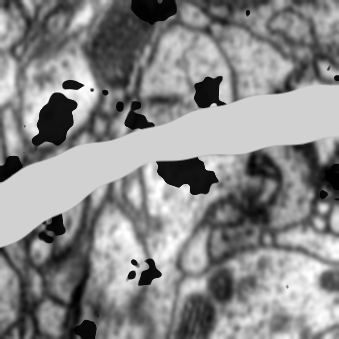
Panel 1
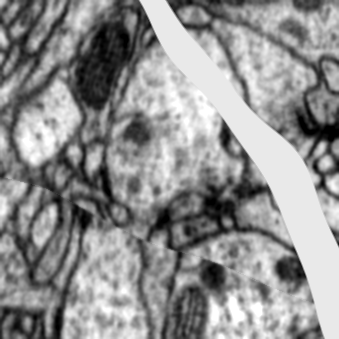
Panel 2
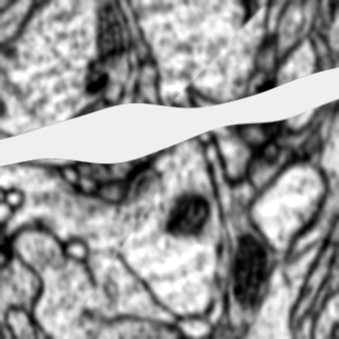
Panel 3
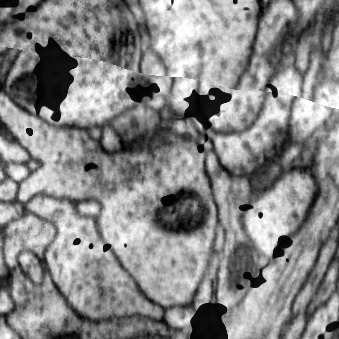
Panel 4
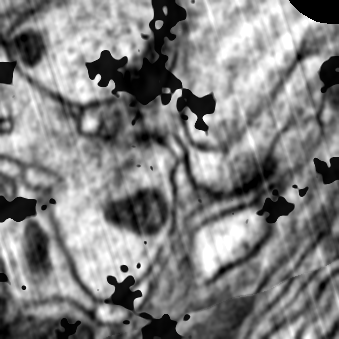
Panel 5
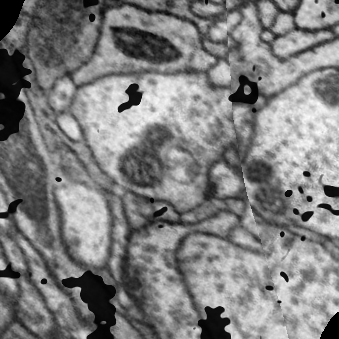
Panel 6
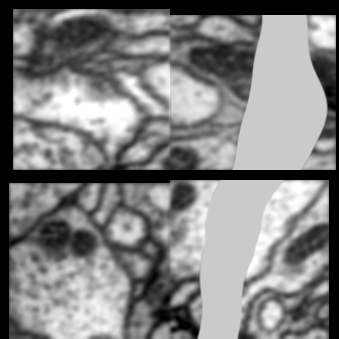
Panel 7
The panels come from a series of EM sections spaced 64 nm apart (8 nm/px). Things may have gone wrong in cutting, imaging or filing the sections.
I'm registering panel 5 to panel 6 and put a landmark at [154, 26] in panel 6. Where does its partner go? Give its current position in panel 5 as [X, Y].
[14, 255]

